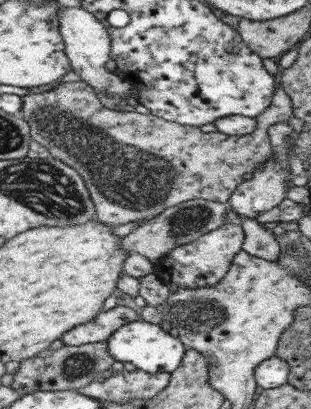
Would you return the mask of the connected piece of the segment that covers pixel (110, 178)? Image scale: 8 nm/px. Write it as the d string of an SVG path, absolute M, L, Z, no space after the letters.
M78 80L76 82L65 82L58 84L58 86L55 86L51 90L30 91L30 94L22 95L21 106L18 108L17 115L28 124L30 139L32 139L32 142L42 145L42 147L50 153L50 158L55 158L62 163L66 163L68 167L77 171L77 174L81 176L86 191L90 194L91 202L94 203L94 216L97 218L97 221L104 225L118 226L124 225L124 223L130 223L130 221L138 221L156 216L167 207L172 207L177 203L182 203L190 199L205 199L216 201L218 203L227 202L231 193L234 191L234 188L244 179L242 175L251 173L256 166L259 166L267 158L267 155L271 155L274 147L267 142L267 127L270 127L270 124L273 123L287 121L289 117L293 116L294 111L291 109L290 98L281 88L281 84L279 82L278 85L279 88L276 88L276 91L273 92L269 106L255 117L255 128L252 130L252 133L250 133L250 135L240 135L240 137L223 135L219 132L201 133L201 131L196 127L169 122L152 114L115 110L111 106L108 107L100 96L98 96L95 91L82 80Z

